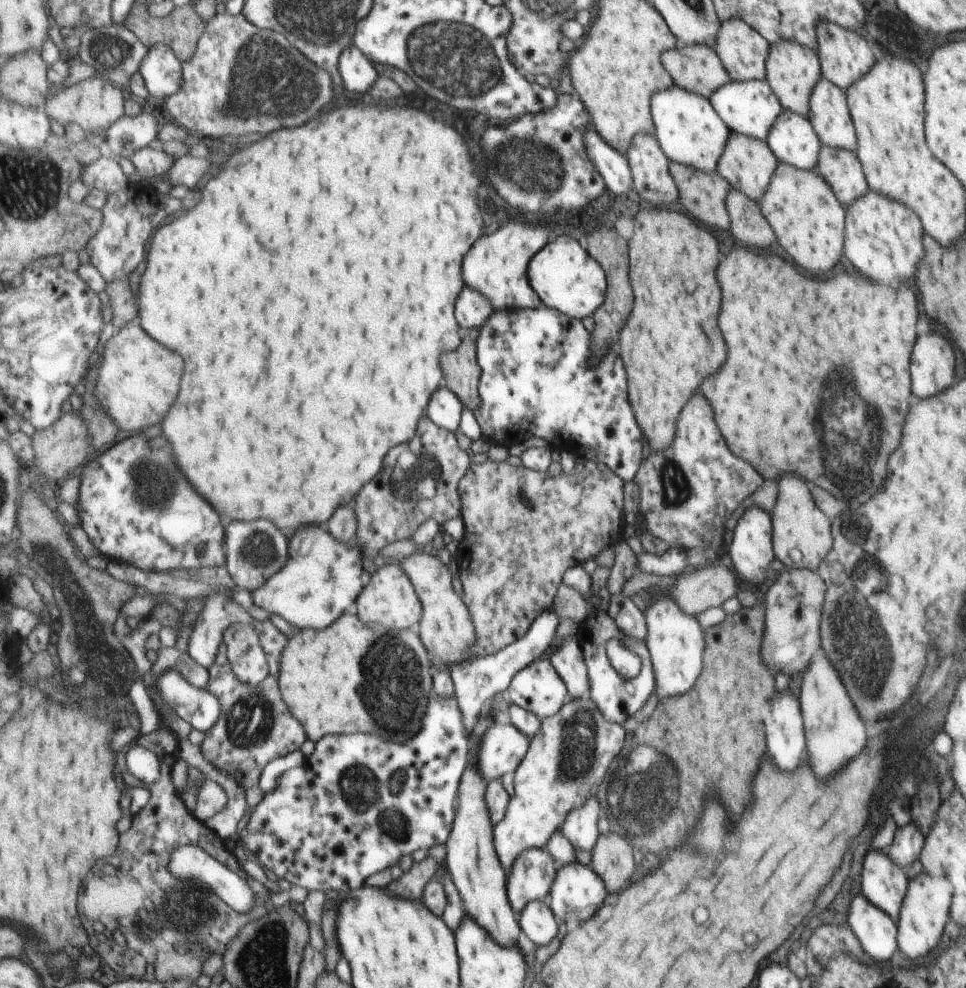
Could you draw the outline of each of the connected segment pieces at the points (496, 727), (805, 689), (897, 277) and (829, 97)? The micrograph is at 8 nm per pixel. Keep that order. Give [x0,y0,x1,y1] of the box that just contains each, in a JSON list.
[[479,721,532,782],[799,651,865,778],[845,189,923,286],[806,78,856,154]]

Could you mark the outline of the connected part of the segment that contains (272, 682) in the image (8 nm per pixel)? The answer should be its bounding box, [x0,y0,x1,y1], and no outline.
[202,619,308,789]

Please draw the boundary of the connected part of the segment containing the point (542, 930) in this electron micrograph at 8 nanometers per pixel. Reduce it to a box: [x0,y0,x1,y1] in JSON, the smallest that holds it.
[518,901,559,945]

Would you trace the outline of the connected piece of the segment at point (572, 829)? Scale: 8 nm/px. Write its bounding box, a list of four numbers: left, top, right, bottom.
[562,796,602,853]

